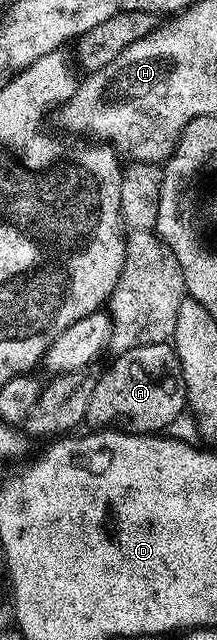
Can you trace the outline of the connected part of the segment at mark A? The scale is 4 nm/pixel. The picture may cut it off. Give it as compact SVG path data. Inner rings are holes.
M132 344L112 362L112 367L96 381L96 387L90 398L90 408L86 419L92 428L112 428L123 424L129 431L137 434L158 434L167 431L167 426L188 406L188 388L184 383L184 372L175 345Z

